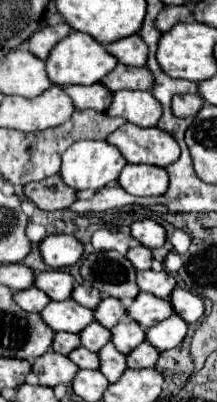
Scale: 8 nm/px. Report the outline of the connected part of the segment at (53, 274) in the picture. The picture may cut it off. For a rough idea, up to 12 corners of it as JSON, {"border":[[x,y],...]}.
{"border":[[63,270],[37,274],[51,300],[69,300],[75,278]]}

